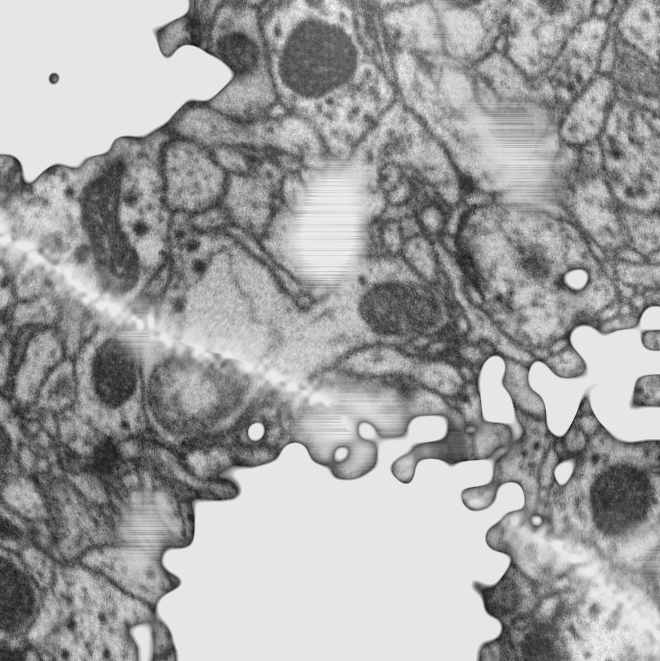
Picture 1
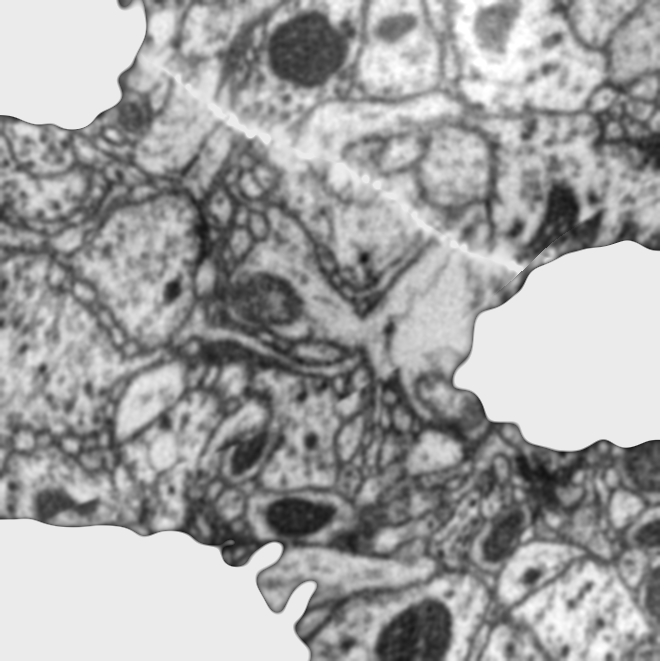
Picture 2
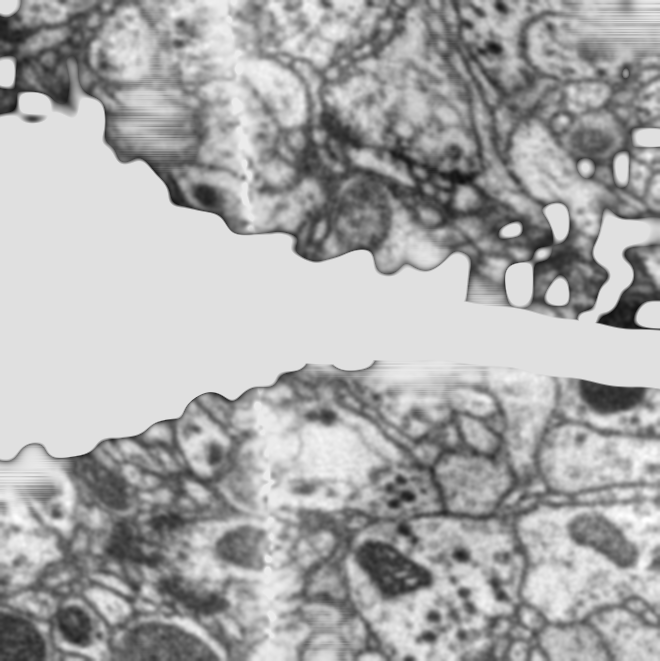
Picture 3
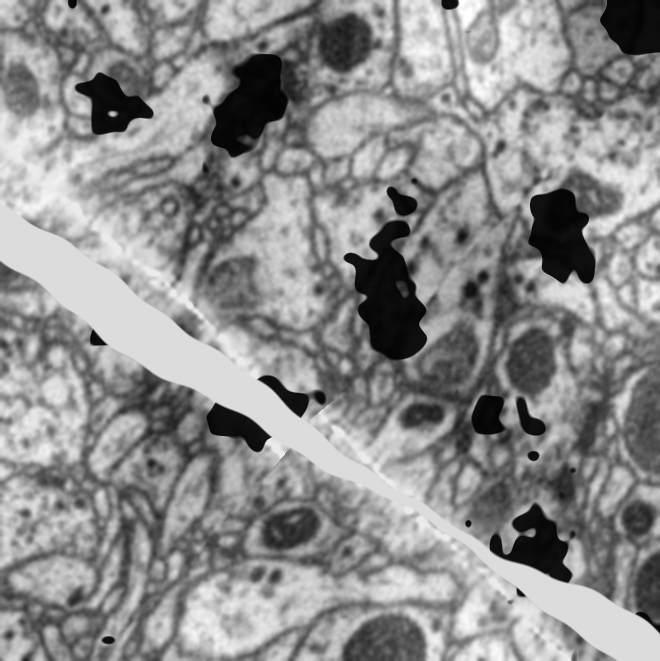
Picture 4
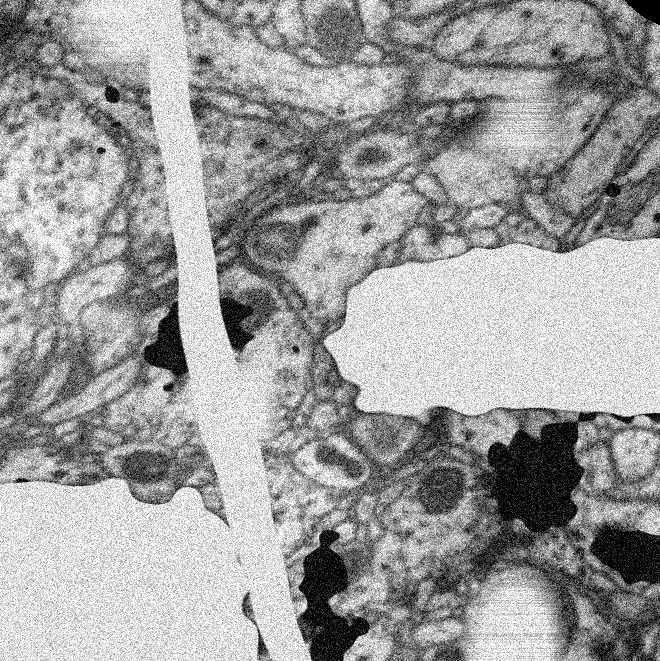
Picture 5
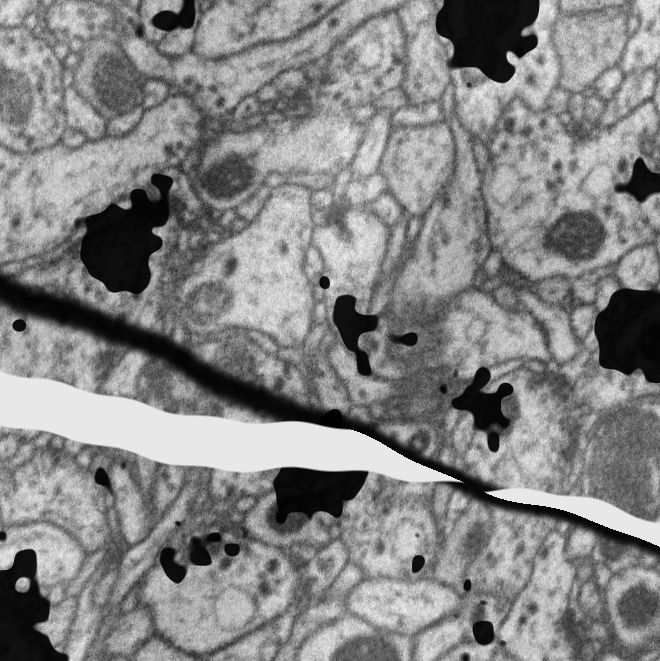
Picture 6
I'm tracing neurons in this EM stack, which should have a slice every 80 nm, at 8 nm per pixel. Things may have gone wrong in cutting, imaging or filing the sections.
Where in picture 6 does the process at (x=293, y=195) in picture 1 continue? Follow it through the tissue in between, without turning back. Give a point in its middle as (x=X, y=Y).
(x=379, y=129)

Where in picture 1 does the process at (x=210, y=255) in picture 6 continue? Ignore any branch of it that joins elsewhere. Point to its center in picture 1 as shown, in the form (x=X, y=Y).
(x=221, y=319)

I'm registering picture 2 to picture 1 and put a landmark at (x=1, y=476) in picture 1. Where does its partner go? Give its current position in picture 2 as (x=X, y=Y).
(x=649, y=486)

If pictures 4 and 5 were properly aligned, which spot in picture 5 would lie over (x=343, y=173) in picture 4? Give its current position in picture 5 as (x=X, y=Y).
(x=452, y=219)

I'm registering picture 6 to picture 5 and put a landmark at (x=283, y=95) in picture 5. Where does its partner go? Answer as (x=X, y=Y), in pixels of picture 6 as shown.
(x=124, y=179)

